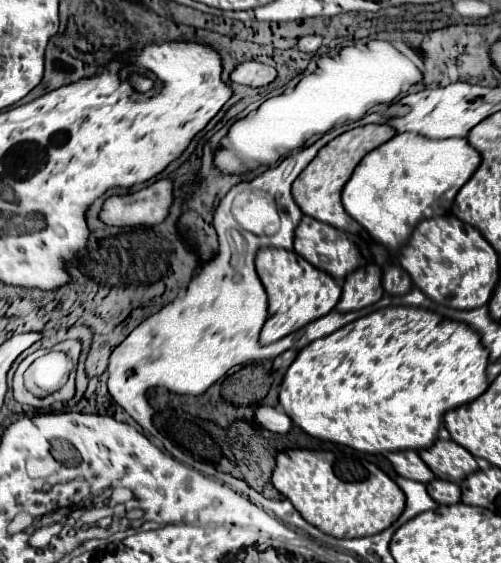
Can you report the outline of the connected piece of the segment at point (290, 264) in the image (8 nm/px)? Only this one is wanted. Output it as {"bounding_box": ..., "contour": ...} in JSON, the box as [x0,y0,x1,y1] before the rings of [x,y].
{"bounding_box":[254,248,342,344],"contour":[[[262,248],[256,252],[254,264],[256,264],[258,278],[262,280],[268,292],[268,304],[270,304],[268,320],[260,332],[260,344],[272,344],[288,336],[290,332],[300,330],[312,320],[326,316],[330,310],[334,310],[336,302],[340,300],[342,288],[334,282],[334,278],[314,268],[312,264],[308,264],[302,256],[298,256],[292,250]]]}

